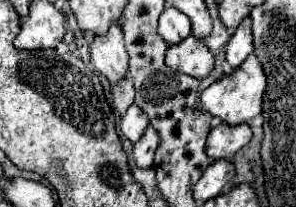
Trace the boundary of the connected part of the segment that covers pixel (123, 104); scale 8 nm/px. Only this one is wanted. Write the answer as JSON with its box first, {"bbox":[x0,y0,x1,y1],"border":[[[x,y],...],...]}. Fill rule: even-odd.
{"bbox":[113,77,135,115],"border":[[[129,77],[113,87],[113,101],[115,101],[119,115],[123,115],[133,105],[133,97],[135,97],[135,89],[133,89],[133,81]]]}

